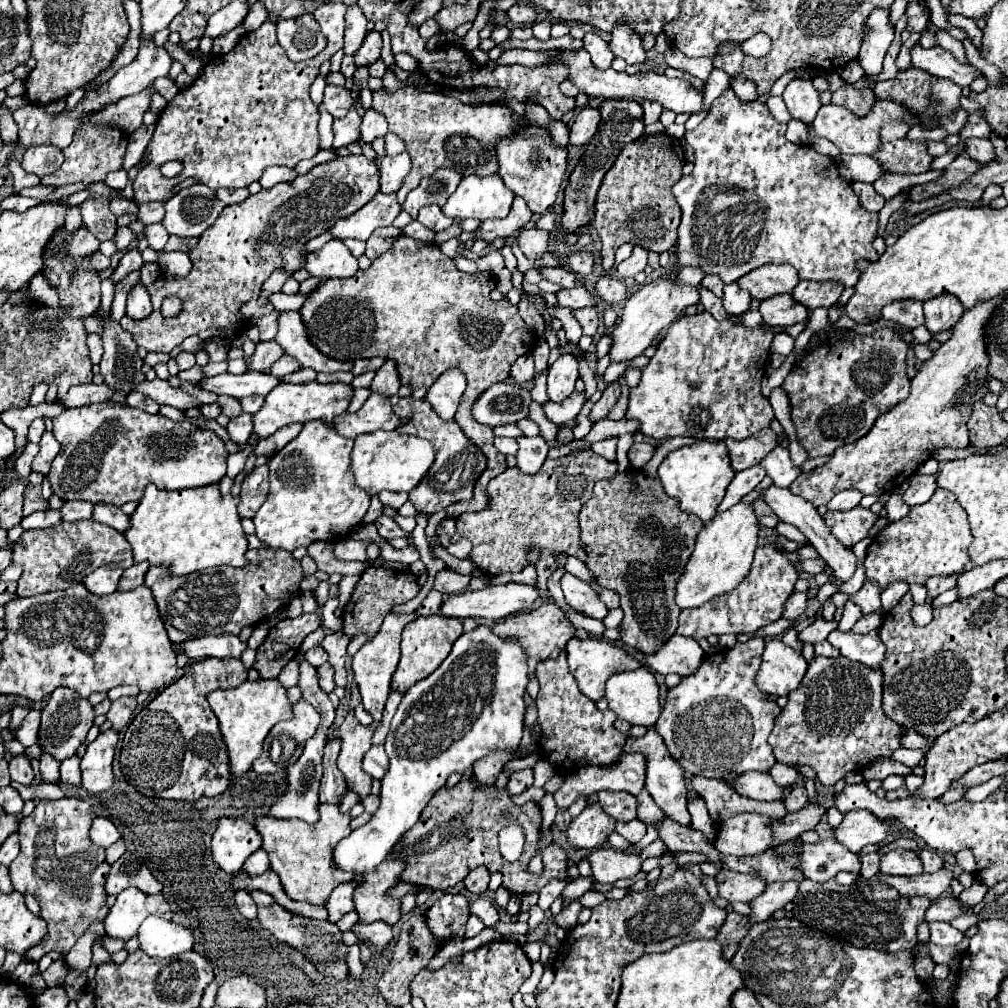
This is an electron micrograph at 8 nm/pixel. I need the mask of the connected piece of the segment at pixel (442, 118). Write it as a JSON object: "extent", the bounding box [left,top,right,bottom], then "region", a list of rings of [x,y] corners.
{"extent":[372,86,524,206],"region":[[[404,86],[394,94],[374,92],[372,108],[386,114],[388,130],[404,140],[406,152],[412,158],[412,170],[408,172],[402,188],[396,193],[402,206],[412,188],[422,178],[432,176],[438,168],[454,168],[466,176],[490,176],[498,172],[496,144],[500,140],[516,138],[524,128],[518,126],[518,116],[506,104],[462,104],[456,98],[440,92],[422,92],[416,86]]]}

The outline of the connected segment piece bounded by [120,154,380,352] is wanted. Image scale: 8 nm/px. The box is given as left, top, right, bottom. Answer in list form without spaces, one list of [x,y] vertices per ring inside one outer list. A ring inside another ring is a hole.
[[[348,154],[348,156],[336,156],[330,162],[314,166],[310,172],[300,174],[296,180],[286,184],[276,184],[274,188],[260,190],[254,196],[248,196],[246,202],[226,206],[216,222],[200,236],[198,248],[188,252],[192,260],[192,272],[186,278],[174,280],[174,278],[158,278],[152,286],[148,286],[148,292],[152,296],[152,314],[144,320],[134,320],[130,316],[122,316],[120,324],[134,336],[138,346],[144,346],[148,352],[172,352],[184,338],[188,336],[200,336],[202,340],[210,338],[236,338],[246,322],[240,318],[240,306],[252,298],[260,296],[260,288],[264,280],[272,274],[274,268],[286,268],[290,274],[298,268],[304,268],[306,262],[306,240],[322,234],[326,228],[334,226],[336,220],[346,218],[354,212],[358,212],[362,206],[366,206],[376,194],[380,192],[380,172],[378,164],[374,160],[368,160],[366,156]],[[168,296],[176,296],[182,300],[182,312],[174,318],[162,316],[162,300]]]

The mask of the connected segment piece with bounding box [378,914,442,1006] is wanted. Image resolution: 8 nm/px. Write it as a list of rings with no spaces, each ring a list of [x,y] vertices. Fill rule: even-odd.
[[[410,914],[410,918],[402,924],[394,954],[392,954],[382,978],[378,980],[378,990],[380,990],[382,998],[392,1006],[408,1004],[410,1002],[410,988],[408,986],[410,986],[412,978],[432,960],[432,956],[438,952],[440,946],[442,944],[438,944],[438,940],[434,940],[434,936],[428,932],[428,928],[422,920],[422,914]]]

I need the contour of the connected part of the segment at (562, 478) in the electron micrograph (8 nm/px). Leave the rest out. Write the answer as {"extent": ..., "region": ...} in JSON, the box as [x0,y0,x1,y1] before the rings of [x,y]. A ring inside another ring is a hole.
{"extent":[456,450,616,591],"region":[[[592,450],[574,452],[558,460],[546,460],[540,472],[532,476],[522,474],[516,466],[506,468],[500,476],[488,482],[488,506],[480,512],[458,516],[456,532],[472,542],[470,560],[488,576],[522,572],[528,566],[526,548],[540,546],[541,554],[534,563],[537,587],[547,591],[547,580],[557,566],[555,555],[566,553],[586,562],[586,548],[580,542],[578,512],[582,510],[582,504],[590,500],[594,484],[612,478],[614,474],[616,462],[610,462]]]}

